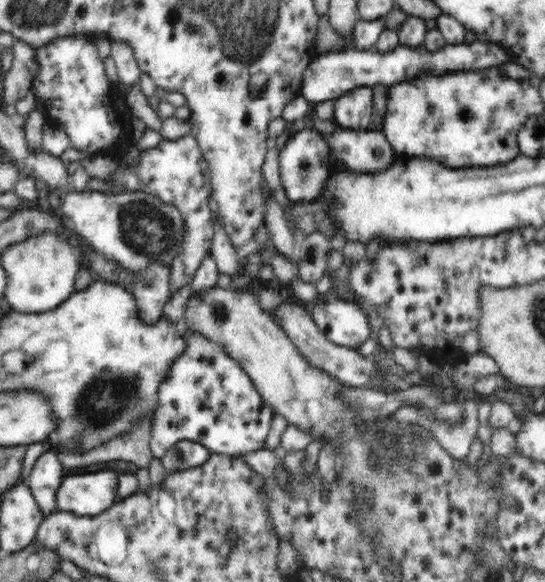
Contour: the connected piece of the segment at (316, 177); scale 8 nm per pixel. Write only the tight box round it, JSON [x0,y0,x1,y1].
[279,129,331,202]

